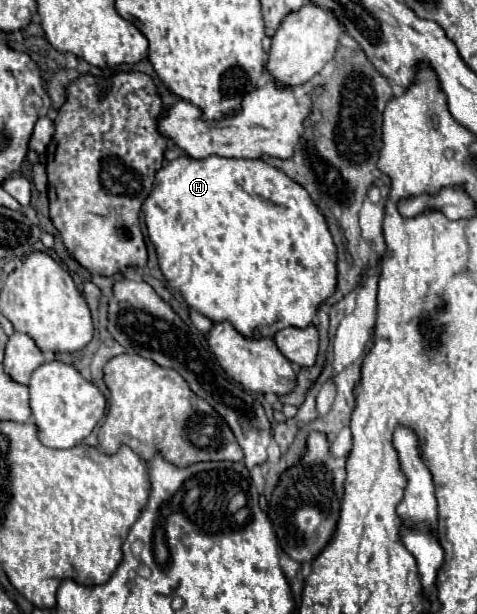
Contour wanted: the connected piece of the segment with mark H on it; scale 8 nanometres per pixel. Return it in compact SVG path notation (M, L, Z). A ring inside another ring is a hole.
M183 154L155 172L153 190L147 196L147 200L143 202L143 214L145 214L149 238L157 250L157 258L159 258L159 266L161 266L163 276L167 280L181 282L179 290L191 308L195 308L203 316L211 318L213 322L221 322L221 320L231 322L235 326L235 330L247 338L263 336L265 324L273 322L275 318L281 318L281 322L279 322L281 326L295 326L295 328L309 326L315 312L317 312L317 306L335 292L337 250L335 250L335 244L333 244L333 238L331 238L331 232L327 228L323 214L319 212L319 208L315 208L315 202L311 200L311 196L307 194L307 190L301 184L291 180L279 168L267 164L263 158L259 158L259 160L231 160L231 158L221 158L221 156L207 156L203 160L191 160L191 156Z

